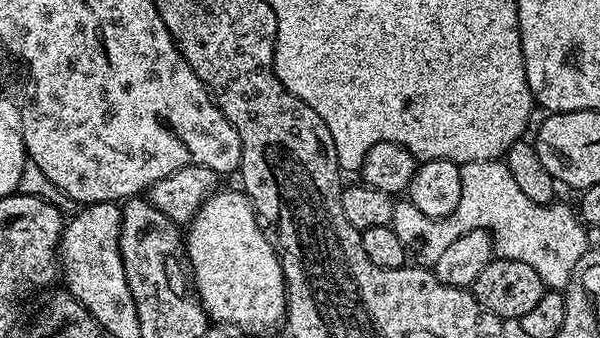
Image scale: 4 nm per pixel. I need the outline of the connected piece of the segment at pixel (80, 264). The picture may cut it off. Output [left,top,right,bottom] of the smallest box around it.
[57,202,138,317]

